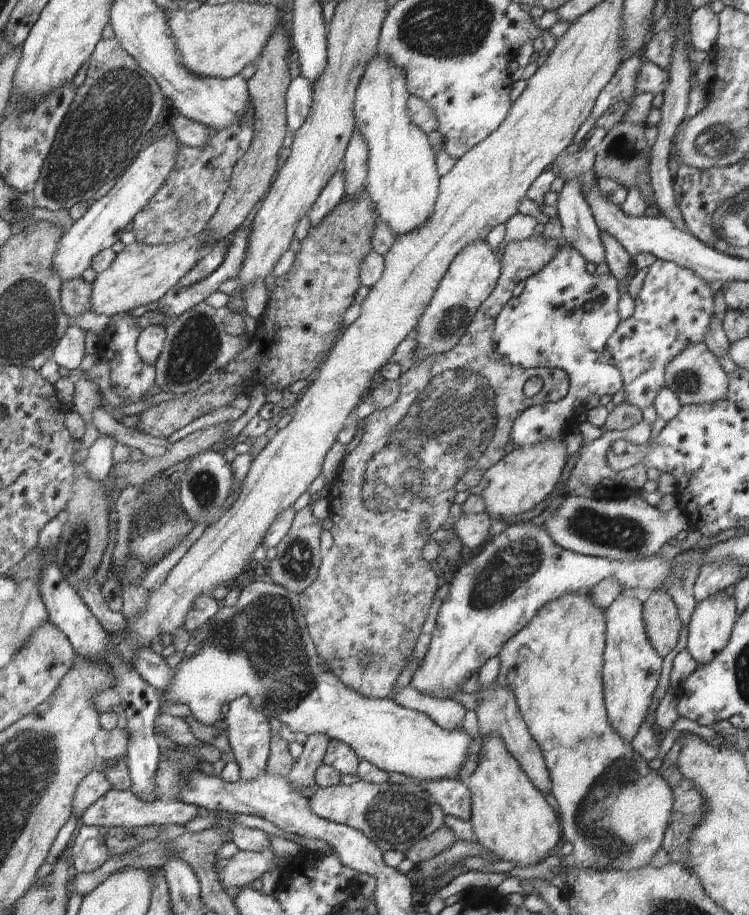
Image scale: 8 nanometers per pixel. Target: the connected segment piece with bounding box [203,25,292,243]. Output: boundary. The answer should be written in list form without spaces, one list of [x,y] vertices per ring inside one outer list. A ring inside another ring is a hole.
[[[278,25],[256,61],[256,72],[246,81],[250,102],[254,109],[253,139],[244,156],[236,162],[231,174],[230,186],[226,189],[220,206],[205,226],[203,232],[208,234],[210,243],[229,238],[246,222],[254,206],[269,191],[277,174],[278,157],[284,148],[283,140],[288,134],[285,94],[292,80],[288,67],[290,38],[286,38],[281,29],[282,26]]]

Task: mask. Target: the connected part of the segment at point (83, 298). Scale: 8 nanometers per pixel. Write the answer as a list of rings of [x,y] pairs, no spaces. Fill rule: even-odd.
[[[78,277],[61,283],[61,305],[66,316],[76,318],[78,314],[90,312],[91,284]]]

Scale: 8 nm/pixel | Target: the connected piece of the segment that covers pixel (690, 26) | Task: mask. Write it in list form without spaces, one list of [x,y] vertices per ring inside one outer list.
[[[708,5],[694,9],[685,28],[690,32],[692,49],[709,52],[718,38],[718,15]]]

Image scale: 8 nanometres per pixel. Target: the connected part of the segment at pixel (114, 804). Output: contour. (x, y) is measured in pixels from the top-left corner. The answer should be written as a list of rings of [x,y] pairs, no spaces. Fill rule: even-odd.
[[[110,789],[102,798],[91,804],[79,820],[82,821],[82,824],[91,827],[108,826],[130,829],[135,826],[148,826],[151,824],[185,825],[198,816],[198,807],[193,804],[176,799],[146,802],[141,801],[132,790]]]

